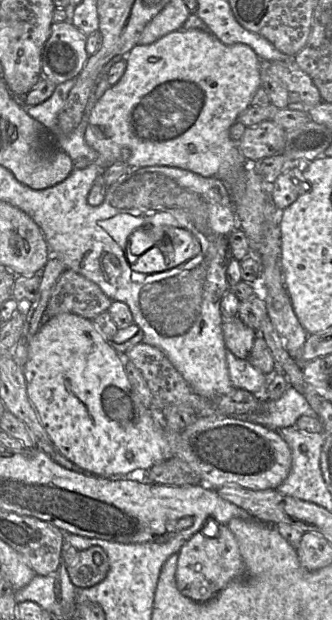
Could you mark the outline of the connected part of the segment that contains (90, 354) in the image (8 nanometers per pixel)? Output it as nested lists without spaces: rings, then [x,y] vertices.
[[[62,313],[51,317],[39,328],[32,338],[23,373],[26,380],[28,398],[56,450],[66,459],[95,476],[111,478],[115,475],[124,475],[135,470],[148,470],[156,464],[177,457],[185,461],[191,467],[201,478],[203,484],[213,489],[217,489],[224,485],[234,485],[253,490],[263,490],[276,489],[286,479],[290,472],[292,455],[289,446],[277,430],[267,428],[263,425],[242,420],[237,417],[198,417],[193,424],[186,427],[182,432],[171,430],[167,426],[162,410],[148,409],[141,403],[131,387],[118,353],[103,338],[92,320],[71,313]]]

